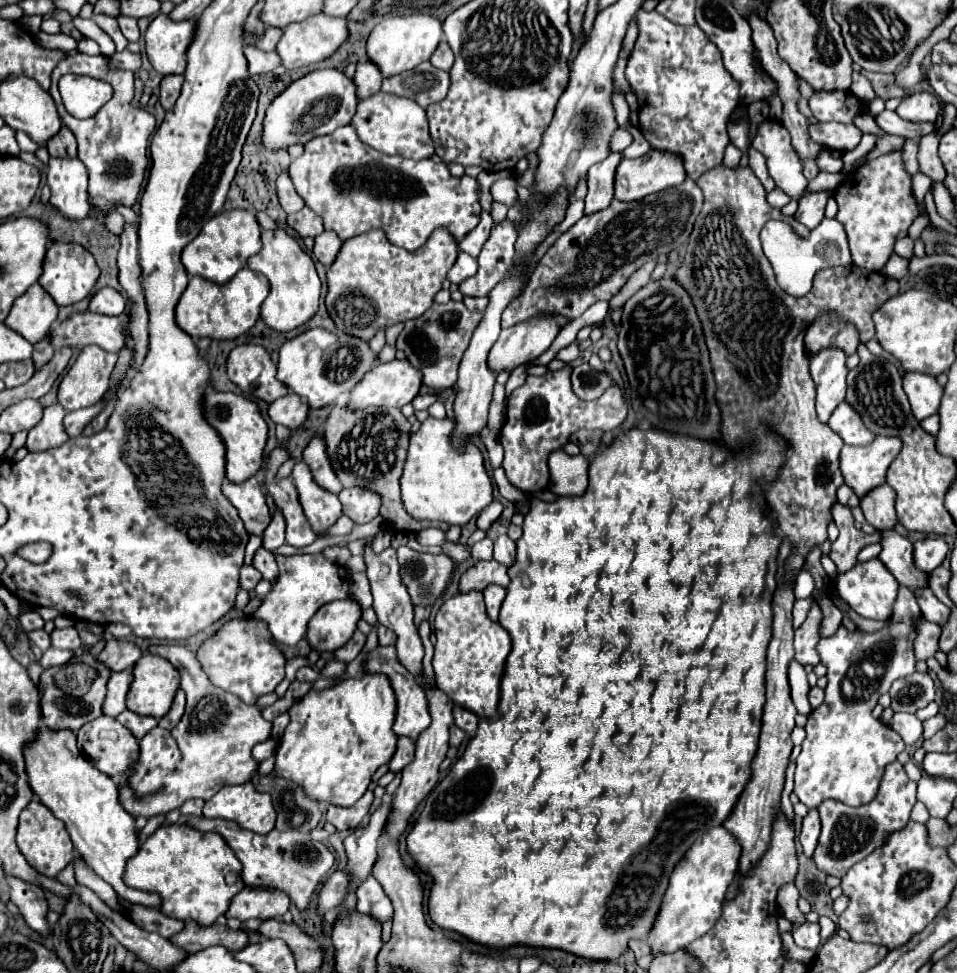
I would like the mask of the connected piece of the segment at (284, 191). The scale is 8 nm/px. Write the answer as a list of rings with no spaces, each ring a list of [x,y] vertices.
[[[288,173],[278,175],[276,187],[278,187],[280,205],[282,205],[282,209],[284,209],[288,215],[292,215],[292,213],[296,213],[296,211],[300,211],[300,209],[304,207],[304,201],[302,201],[302,197],[296,193],[296,189],[294,189],[294,185],[292,185]]]

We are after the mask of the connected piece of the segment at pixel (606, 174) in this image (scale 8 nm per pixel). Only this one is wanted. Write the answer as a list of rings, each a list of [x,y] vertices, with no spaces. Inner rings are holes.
[[[612,151],[604,163],[596,163],[596,167],[588,169],[588,195],[586,195],[586,207],[584,215],[592,215],[614,199],[614,177],[616,177],[616,167],[622,161],[622,153]]]

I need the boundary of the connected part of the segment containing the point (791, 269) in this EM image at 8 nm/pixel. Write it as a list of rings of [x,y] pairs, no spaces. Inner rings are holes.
[[[823,219],[816,229],[811,230],[809,237],[802,241],[799,241],[790,225],[772,220],[763,227],[760,240],[764,255],[774,269],[778,285],[792,297],[802,297],[810,291],[812,277],[818,269],[852,263],[844,228],[836,219]]]

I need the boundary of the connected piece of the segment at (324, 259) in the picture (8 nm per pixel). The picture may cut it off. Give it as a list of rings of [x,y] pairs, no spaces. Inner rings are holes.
[[[324,231],[322,235],[316,237],[316,245],[314,245],[314,257],[324,265],[324,267],[330,267],[338,255],[342,247],[342,239],[332,233],[332,231]]]

